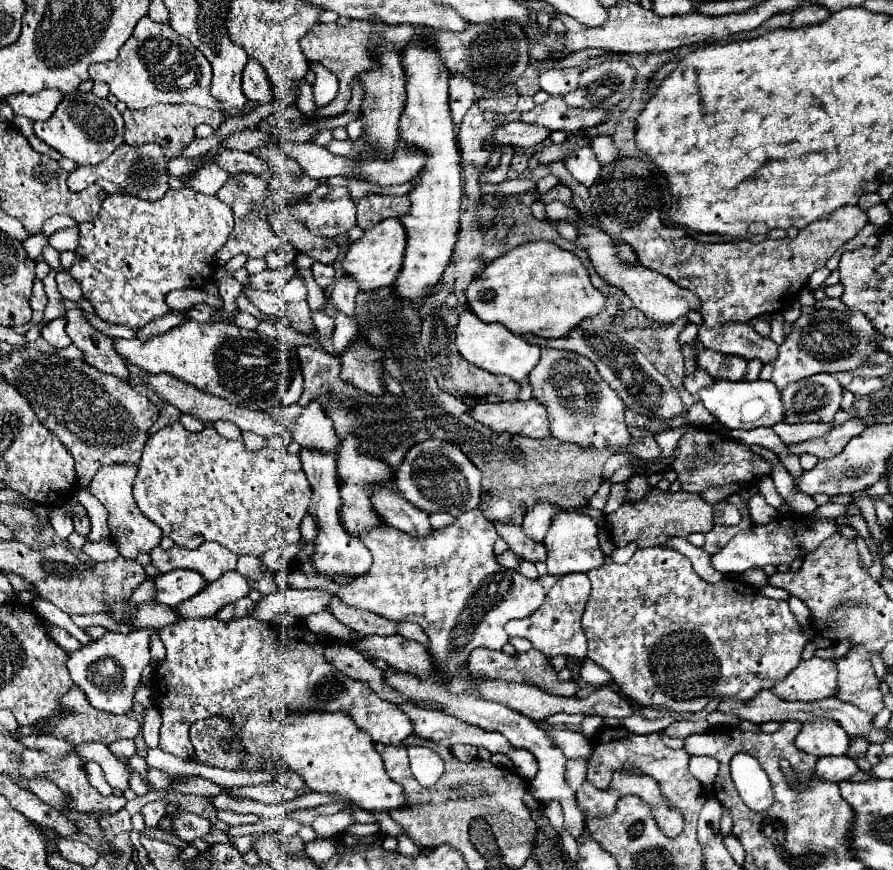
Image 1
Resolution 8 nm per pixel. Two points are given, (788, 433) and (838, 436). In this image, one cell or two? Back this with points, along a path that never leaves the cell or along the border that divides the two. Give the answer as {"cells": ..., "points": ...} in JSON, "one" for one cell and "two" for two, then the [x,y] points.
{"cells":"two","points":[[788,446],[790,446],[790,444],[804,443],[805,441],[823,436],[824,434],[829,433],[832,427]]}

